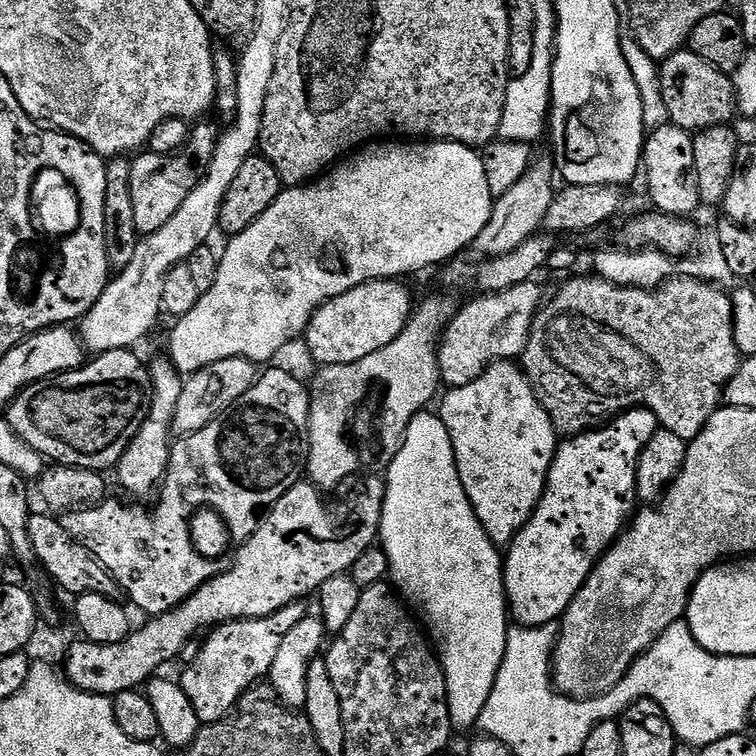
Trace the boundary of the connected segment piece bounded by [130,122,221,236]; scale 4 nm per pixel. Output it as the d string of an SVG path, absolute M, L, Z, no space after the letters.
M208 122L197 123L191 129L182 154L167 156L144 150L132 160L130 194L134 198L134 226L138 226L141 236L149 236L154 234L154 230L162 230L162 226L166 226L166 222L174 218L178 206L186 202L186 194L190 194L190 190L194 190L194 186L198 186L203 180L205 171L214 158L216 141L221 133L215 123L204 123Z

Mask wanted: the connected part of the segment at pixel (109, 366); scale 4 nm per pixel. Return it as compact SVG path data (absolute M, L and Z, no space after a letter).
M130 348L102 352L72 372L61 372L23 388L6 409L8 424L52 464L82 466L95 472L115 469L129 442L142 430L152 405L152 373L136 354Z

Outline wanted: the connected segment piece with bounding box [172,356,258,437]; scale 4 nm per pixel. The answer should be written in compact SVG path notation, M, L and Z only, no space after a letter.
M241 356L222 358L222 362L214 362L202 370L191 373L182 386L182 394L178 397L178 407L174 410L173 433L177 437L189 436L214 422L230 406L238 402L256 385L258 379L257 365Z

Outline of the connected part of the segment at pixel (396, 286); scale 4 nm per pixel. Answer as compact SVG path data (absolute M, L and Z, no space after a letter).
M399 279L391 280L368 280L362 286L354 286L346 294L338 294L338 298L327 300L322 307L310 318L308 328L304 331L303 343L308 343L308 352L320 366L342 366L350 362L362 362L362 358L367 358L369 354L375 354L390 342L397 340L402 334L402 330L412 319L414 303L412 296L408 293L407 283Z

